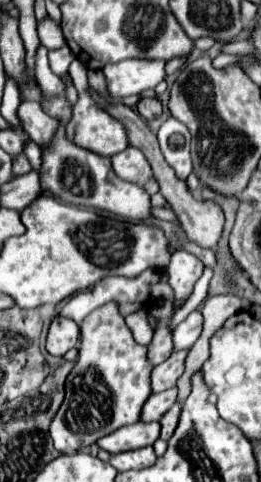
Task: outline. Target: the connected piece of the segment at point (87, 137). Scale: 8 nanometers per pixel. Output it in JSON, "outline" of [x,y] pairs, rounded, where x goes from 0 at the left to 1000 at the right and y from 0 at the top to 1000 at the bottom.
{"outline":[[[280,124],[264,137],[264,154],[280,162],[295,191],[303,191],[303,212],[280,220],[280,241],[249,261],[249,282],[272,295],[287,295],[303,307],[349,311],[349,315],[387,320],[387,324],[433,324],[433,320],[479,311],[494,299],[487,299],[487,278],[471,270],[471,261],[448,249],[433,249],[410,232],[379,228],[364,220],[364,212],[349,207],[349,199],[333,199],[333,141],[326,141],[326,133],[303,124]]]}

